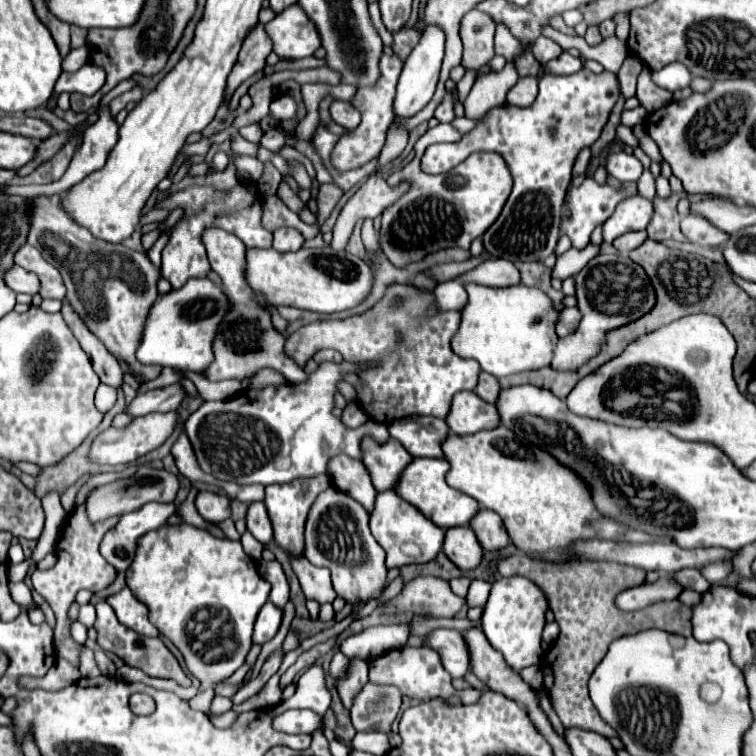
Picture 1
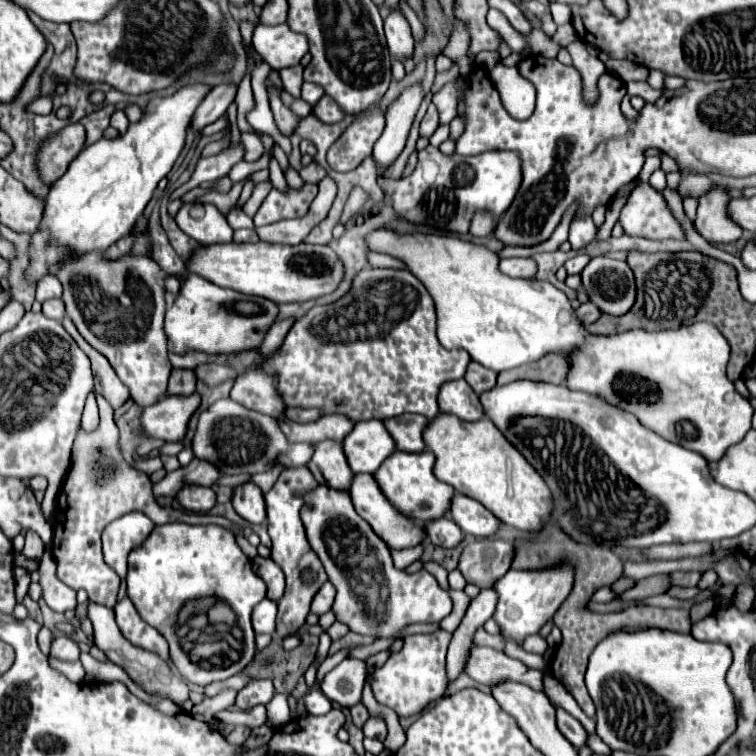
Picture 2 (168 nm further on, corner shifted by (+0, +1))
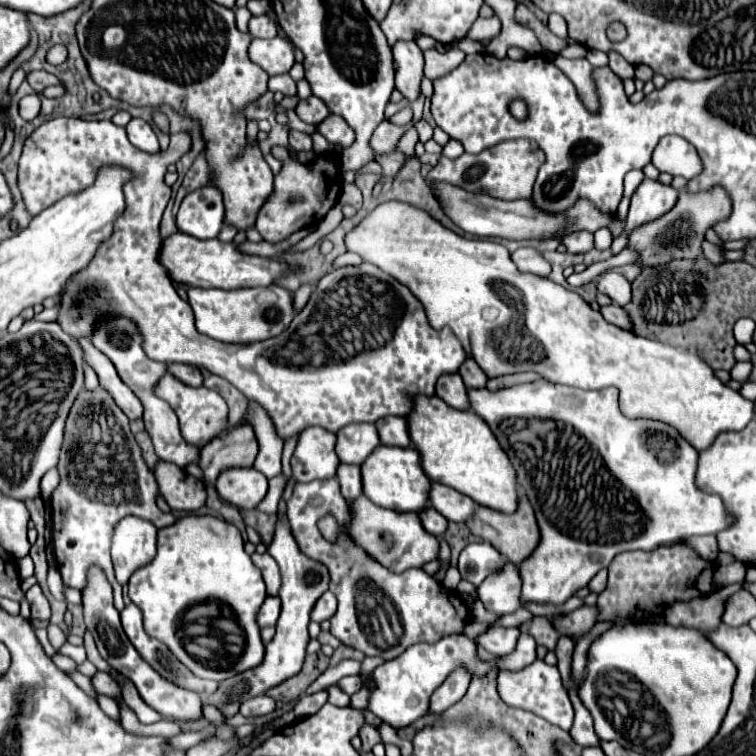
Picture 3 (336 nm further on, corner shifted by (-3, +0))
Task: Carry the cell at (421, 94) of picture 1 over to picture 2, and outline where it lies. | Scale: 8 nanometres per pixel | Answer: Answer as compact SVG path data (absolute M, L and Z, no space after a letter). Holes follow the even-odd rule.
M414 84L390 106L390 110L386 114L386 128L374 144L374 158L380 164L392 164L404 150L408 130L412 126L414 114L418 110L422 98L424 98L422 86Z

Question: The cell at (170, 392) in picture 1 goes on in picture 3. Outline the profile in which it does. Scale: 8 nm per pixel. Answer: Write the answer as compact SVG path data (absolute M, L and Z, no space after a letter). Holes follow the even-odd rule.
M169 365L169 373L175 375L181 383L185 383L185 385L189 385L189 387L199 387L199 385L203 385L201 371L195 369L193 365Z

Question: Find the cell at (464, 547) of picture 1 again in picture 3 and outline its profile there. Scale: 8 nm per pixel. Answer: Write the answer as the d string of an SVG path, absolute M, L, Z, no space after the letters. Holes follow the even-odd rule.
M427 507L427 509L423 509L423 513L421 513L419 517L421 517L423 527L425 527L431 535L435 535L435 537L445 535L445 531L447 531L447 519L445 519L439 511L435 511L433 507Z

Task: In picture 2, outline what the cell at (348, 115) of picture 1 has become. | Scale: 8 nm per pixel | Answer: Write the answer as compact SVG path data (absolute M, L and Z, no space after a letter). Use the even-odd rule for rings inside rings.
M322 96L314 108L312 108L314 116L326 124L334 124L334 122L340 122L344 118L344 112L338 108L338 104L334 100L328 100L328 96Z

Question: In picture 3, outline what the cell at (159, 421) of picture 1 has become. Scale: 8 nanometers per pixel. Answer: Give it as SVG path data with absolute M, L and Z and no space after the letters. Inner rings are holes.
M167 373L167 377L163 377L163 381L159 383L157 393L159 393L159 397L163 397L173 407L173 411L177 411L179 425L181 425L181 435L189 445L203 447L219 431L223 431L225 425L227 425L227 405L223 401L223 397L213 389L183 385L181 381L175 381L175 377L171 377Z

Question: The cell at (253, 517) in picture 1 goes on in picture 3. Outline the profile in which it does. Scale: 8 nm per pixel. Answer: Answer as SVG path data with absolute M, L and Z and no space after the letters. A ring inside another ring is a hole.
M229 469L219 475L215 483L221 499L239 507L239 509L257 509L257 505L265 499L267 479L251 469Z

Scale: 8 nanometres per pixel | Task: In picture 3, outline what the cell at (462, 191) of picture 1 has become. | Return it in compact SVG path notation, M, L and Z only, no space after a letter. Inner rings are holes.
M515 139L515 141L497 143L495 147L481 151L479 155L463 153L457 159L449 159L449 157L441 155L437 165L427 173L425 183L429 189L433 189L433 183L445 181L455 187L465 187L465 191L469 191L469 193L487 193L487 195L491 195L495 199L503 199L503 201L529 199L539 165L543 165L543 161L545 161L543 151L539 149L539 145L535 141Z

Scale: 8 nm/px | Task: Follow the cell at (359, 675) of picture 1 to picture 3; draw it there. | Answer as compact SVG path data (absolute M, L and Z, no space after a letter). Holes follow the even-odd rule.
M365 723L365 725L359 729L359 737L363 739L363 749L365 749L365 751L371 751L373 745L379 743L379 733L377 733L377 729L375 729L373 725L369 725L369 723Z

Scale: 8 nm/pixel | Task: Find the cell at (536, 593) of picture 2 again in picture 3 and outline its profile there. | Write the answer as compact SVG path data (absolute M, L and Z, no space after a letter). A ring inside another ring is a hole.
M473 359L463 363L459 375L469 387L471 409L487 421L497 441L511 457L519 485L529 497L531 505L535 505L535 515L543 533L539 549L535 549L535 553L531 553L531 557L519 565L519 575L523 581L521 607L529 603L563 605L581 587L585 587L599 569L609 567L613 557L623 551L649 551L661 545L681 543L691 535L717 535L735 523L735 517L725 509L725 503L719 495L705 493L697 487L695 471L699 453L687 445L687 441L675 437L675 429L671 433L671 429L663 423L627 419L619 409L615 387L583 391L557 387L545 379L539 379L533 383L489 391L481 389L487 385L489 377Z

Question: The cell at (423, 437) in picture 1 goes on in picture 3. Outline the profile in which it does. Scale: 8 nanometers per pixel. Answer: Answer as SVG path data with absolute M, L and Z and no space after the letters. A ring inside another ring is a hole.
M383 417L383 421L377 421L375 427L379 429L379 437L383 445L395 445L395 447L409 447L409 425L405 417Z

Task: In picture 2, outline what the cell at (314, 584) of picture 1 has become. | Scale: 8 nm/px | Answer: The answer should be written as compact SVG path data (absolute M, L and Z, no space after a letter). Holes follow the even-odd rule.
M326 582L320 588L320 592L314 596L314 600L312 600L312 612L318 614L318 616L322 616L324 612L328 612L332 608L332 604L334 604L334 596L336 596L334 586L330 582Z

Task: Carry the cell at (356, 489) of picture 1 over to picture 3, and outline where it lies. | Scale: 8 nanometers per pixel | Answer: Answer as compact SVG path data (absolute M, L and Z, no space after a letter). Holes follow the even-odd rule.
M319 427L301 431L299 443L291 459L293 477L301 483L337 477L337 467L341 461L335 453L335 441L335 433L327 433Z

